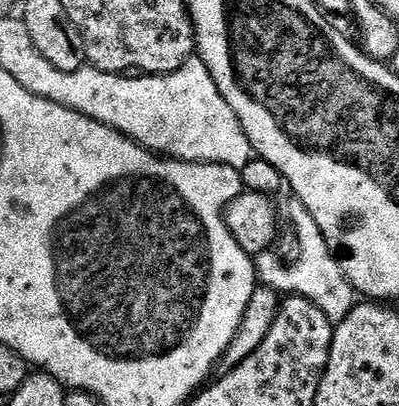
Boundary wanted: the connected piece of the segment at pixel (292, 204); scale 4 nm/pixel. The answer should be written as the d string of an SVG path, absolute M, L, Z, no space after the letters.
M295 198L288 199L288 215L294 229L294 239L298 242L298 256L285 267L282 263L274 263L273 254L259 255L256 259L256 271L263 284L269 285L279 293L289 293L291 296L307 299L328 321L337 324L352 313L356 305L354 286L344 277L344 269L340 269L338 258L328 249L328 241L324 241L324 233L320 225L308 213L303 202Z

